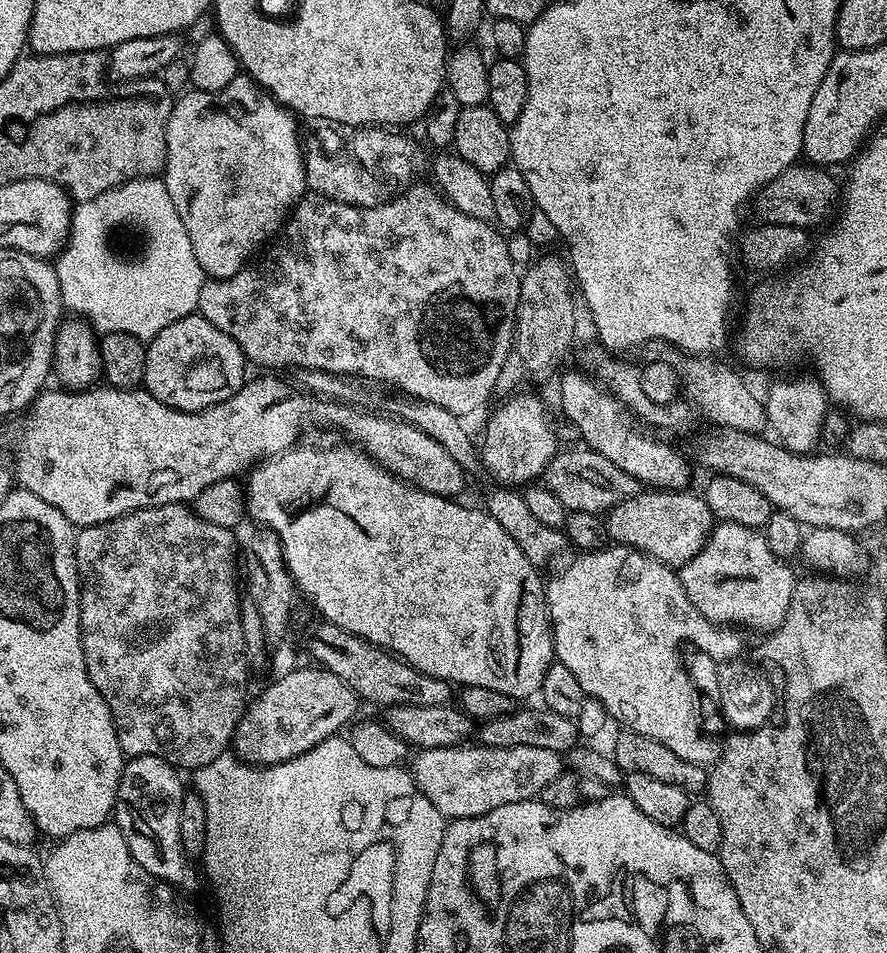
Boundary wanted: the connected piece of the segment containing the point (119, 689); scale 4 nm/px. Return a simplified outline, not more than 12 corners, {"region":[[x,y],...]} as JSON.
{"region":[[187,503],[76,533],[125,757],[195,770],[250,700],[238,544]]}

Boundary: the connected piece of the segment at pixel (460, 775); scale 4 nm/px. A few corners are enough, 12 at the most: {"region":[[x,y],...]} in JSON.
{"region":[[542,746],[422,748],[412,781],[449,821],[535,800]]}

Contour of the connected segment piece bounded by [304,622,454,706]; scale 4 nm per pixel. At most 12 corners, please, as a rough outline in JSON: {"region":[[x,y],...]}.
{"region":[[327,622],[304,644],[372,704],[438,706],[447,680]]}

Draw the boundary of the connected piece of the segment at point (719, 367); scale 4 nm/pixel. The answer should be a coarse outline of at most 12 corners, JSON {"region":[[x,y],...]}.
{"region":[[718,358],[675,361],[683,397],[722,430],[763,433],[763,401]]}

